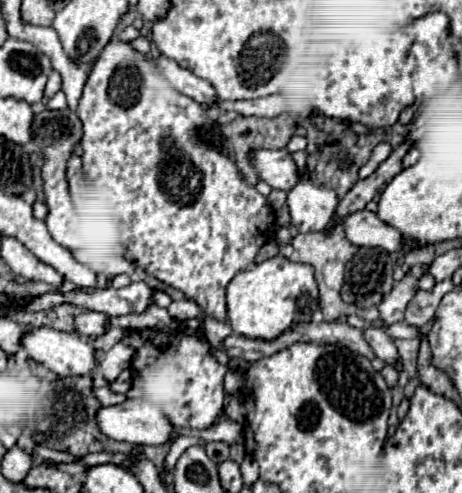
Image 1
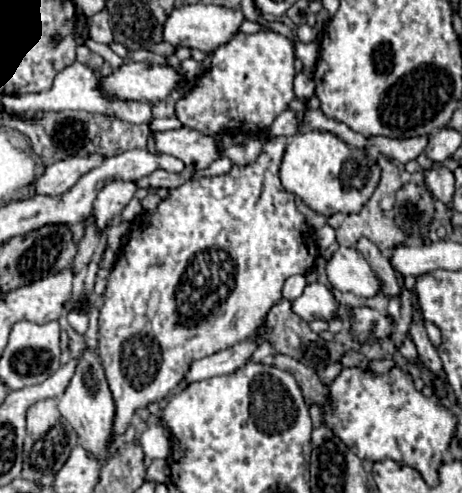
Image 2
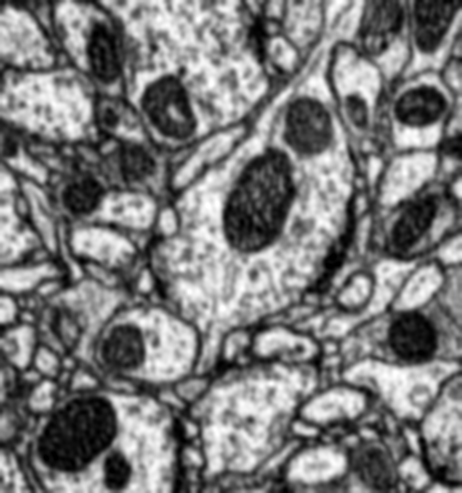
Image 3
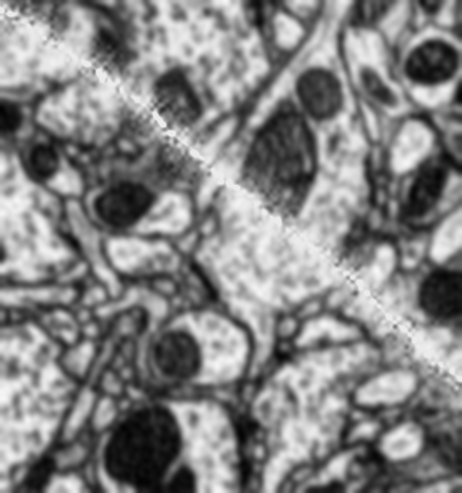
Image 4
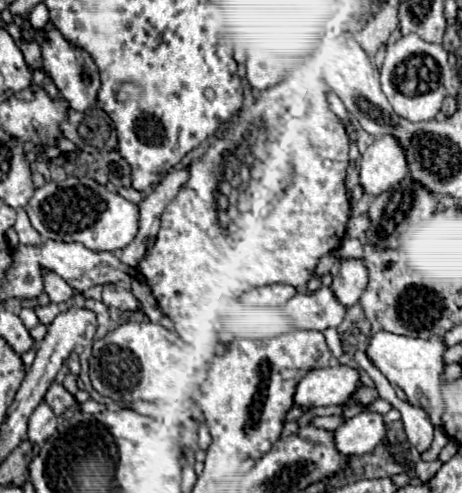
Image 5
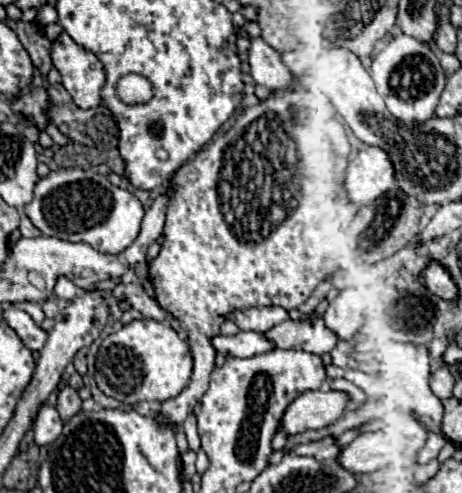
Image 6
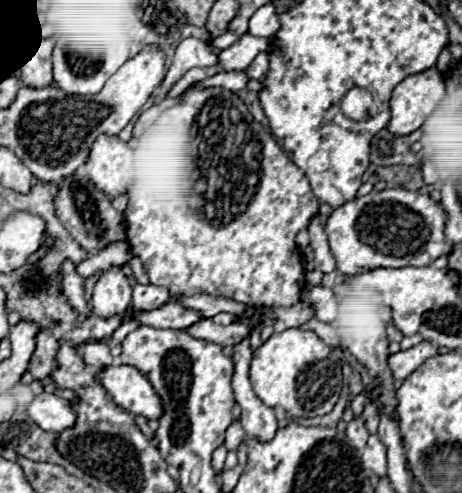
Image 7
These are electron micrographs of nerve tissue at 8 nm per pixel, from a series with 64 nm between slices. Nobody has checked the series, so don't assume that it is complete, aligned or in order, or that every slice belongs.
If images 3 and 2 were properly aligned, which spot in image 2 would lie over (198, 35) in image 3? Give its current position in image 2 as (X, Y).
(232, 468)

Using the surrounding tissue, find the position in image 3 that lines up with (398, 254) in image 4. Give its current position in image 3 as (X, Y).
(370, 292)

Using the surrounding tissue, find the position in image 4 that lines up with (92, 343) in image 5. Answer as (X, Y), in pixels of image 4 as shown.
(150, 335)

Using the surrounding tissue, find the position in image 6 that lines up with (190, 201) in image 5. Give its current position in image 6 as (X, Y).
(195, 198)

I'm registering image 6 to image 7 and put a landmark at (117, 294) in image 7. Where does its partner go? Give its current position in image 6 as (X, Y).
(334, 325)

